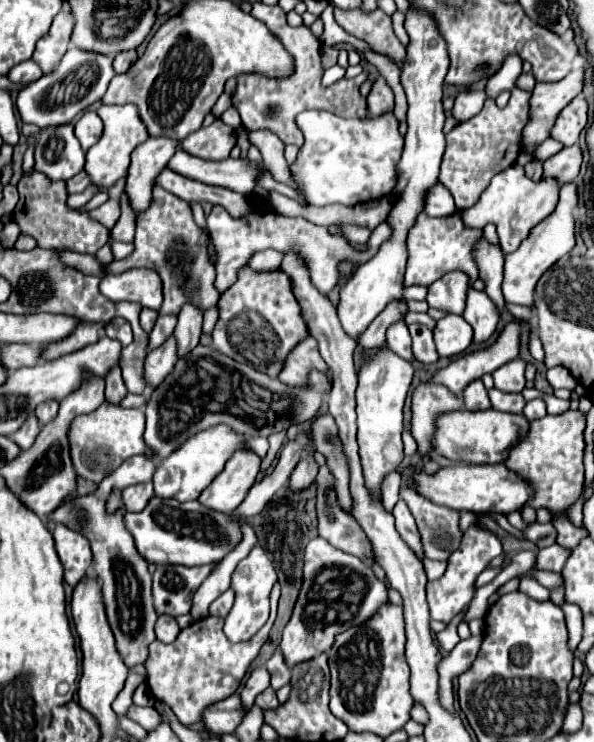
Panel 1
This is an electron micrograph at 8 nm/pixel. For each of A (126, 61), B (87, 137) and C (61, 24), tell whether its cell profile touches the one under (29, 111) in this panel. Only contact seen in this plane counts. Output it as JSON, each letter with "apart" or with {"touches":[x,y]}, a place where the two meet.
{"A":{"touches":[112,66]},"B":{"touches":[80,114]},"C":{"touches":[58,61]}}

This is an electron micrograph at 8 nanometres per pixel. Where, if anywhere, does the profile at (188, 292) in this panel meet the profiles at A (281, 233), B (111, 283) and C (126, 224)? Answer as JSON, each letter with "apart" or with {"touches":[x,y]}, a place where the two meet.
{"A":{"touches":[215,278]},"B":{"touches":[147,269]},"C":{"touches":[134,230]}}

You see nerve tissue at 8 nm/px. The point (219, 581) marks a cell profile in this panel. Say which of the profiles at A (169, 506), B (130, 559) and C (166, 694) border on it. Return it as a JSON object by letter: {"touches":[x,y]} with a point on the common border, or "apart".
{"A":{"touches":[237,544]},"B":"apart","C":{"touches":[201,618]}}

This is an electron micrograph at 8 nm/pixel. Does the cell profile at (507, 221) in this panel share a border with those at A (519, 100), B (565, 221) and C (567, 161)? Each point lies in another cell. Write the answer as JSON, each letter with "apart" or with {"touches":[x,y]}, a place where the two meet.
{"A":{"touches":[487,187]},"B":{"touches":[538,223]},"C":{"touches":[554,178]}}

